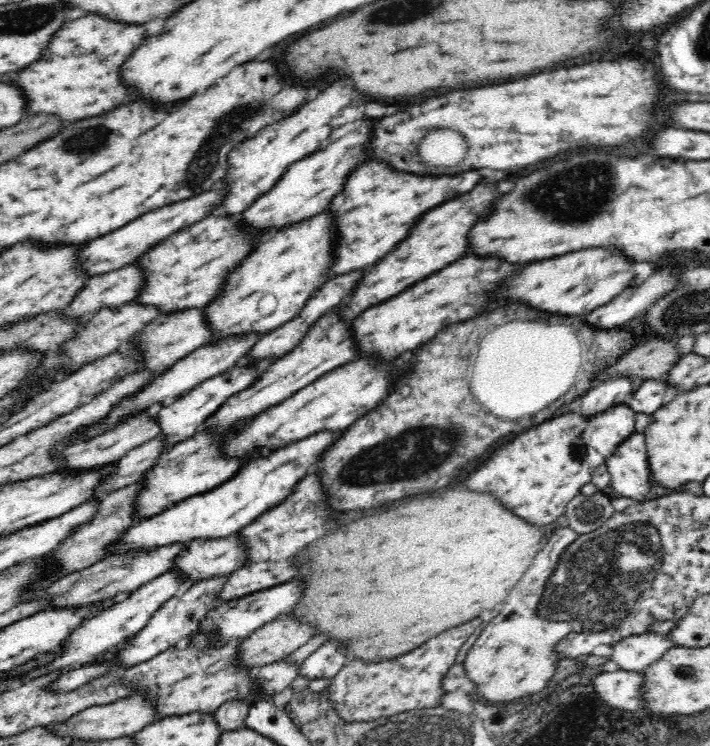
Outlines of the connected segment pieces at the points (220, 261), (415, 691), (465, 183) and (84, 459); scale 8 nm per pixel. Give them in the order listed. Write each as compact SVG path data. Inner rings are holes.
M214 212L203 218L201 222L188 226L186 230L176 231L154 248L146 251L138 258L143 268L145 281L140 294L135 299L142 304L153 304L161 310L161 314L170 314L184 308L205 308L209 302L221 295L227 285L228 275L258 246L264 233L254 231L244 223L238 214L222 214Z
M474 618L458 628L450 628L440 636L428 640L420 648L404 653L398 658L378 661L377 663L350 658L334 678L331 678L327 691L336 710L346 722L366 722L384 716L394 716L400 712L414 708L432 708L438 706L444 690L442 678L456 662L456 654L460 646L472 636L476 628L480 628L482 620Z
M369 160L365 164L362 164L360 168L356 169L352 174L347 178L347 181L344 185L344 190L337 194L333 199L329 206L329 210L335 214L336 219L336 233L338 233L338 238L335 246L335 261L331 266L331 276L338 276L342 274L346 274L352 270L363 270L364 268L369 268L381 258L384 258L393 248L396 248L396 245L403 241L405 238L408 238L408 232L414 228L414 224L416 224L416 220L420 218L420 216L424 216L430 208L436 208L436 206L440 206L442 202L448 202L448 200L452 200L452 198L456 198L460 196L460 194L464 194L464 192L470 192L475 185L480 182L480 172L478 170L468 170L468 172L460 172L458 176L416 176L416 174L410 174L410 172L400 172L400 170L394 169L394 167L390 166L390 163L386 163L386 161L372 161Z
M146 410L134 412L122 420L118 420L116 424L112 424L108 430L98 434L91 439L80 440L66 447L63 450L65 461L63 466L69 468L71 472L74 470L92 470L92 468L102 468L104 464L116 462L116 459L121 459L127 452L133 448L140 446L142 443L148 442L161 434L161 425L157 421L156 415L149 415Z

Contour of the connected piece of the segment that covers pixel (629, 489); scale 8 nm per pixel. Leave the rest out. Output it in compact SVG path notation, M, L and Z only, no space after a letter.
M635 432L619 444L605 464L611 476L609 492L618 492L632 502L648 500L648 494L656 484L651 478L653 473L642 433Z

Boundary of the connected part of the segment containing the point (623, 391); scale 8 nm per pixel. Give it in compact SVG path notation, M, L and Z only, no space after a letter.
M622 376L620 378L610 378L604 382L590 388L580 398L580 411L586 416L594 416L604 412L606 408L625 402L632 394L632 382L634 378Z

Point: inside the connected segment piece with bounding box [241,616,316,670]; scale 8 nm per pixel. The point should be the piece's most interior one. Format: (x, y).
(278, 639)

